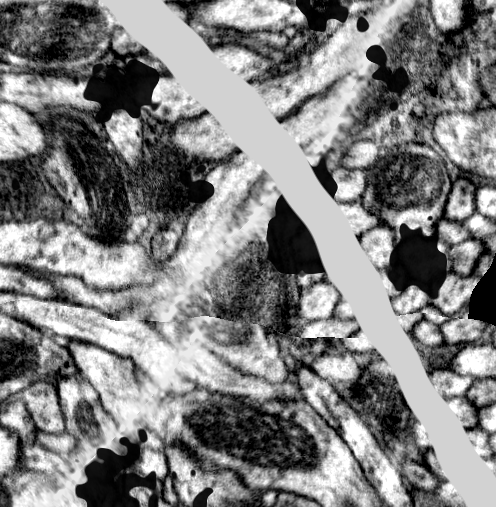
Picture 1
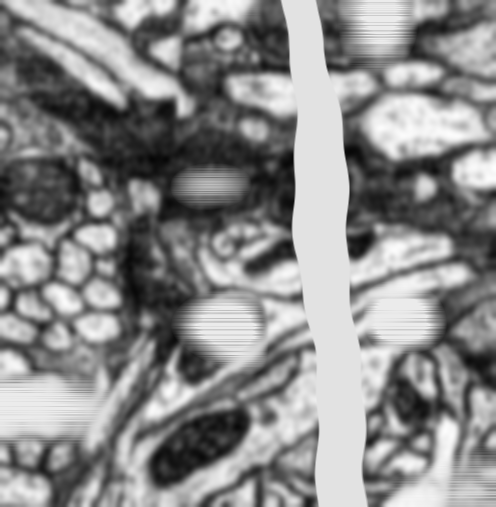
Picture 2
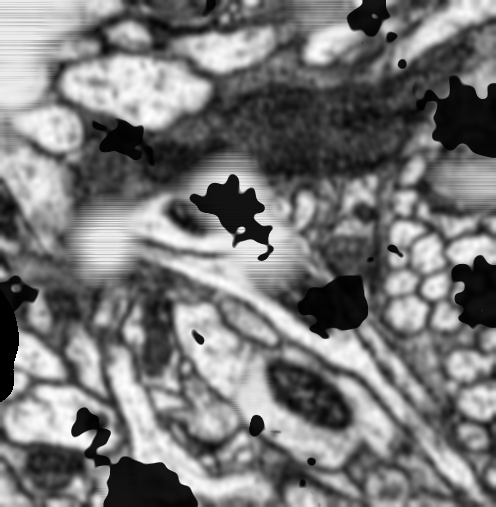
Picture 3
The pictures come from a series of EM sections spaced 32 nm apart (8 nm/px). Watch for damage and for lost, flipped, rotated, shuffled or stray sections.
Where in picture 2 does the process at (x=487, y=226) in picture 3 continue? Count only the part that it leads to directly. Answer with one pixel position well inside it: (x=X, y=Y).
(x=0, y=238)

